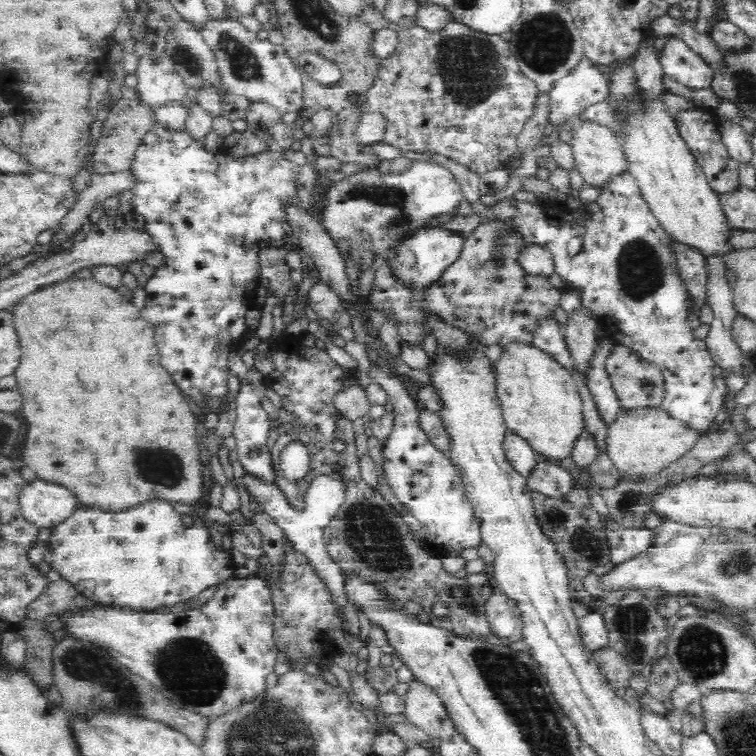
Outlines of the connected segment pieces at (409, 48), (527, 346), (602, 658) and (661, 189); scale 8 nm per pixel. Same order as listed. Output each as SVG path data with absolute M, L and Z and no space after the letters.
M452 15L450 20L444 24L444 27L434 31L428 31L428 29L414 24L412 27L404 26L398 32L396 47L390 55L379 60L376 77L372 80L372 85L367 90L364 110L372 114L380 114L385 120L382 141L387 145L390 144L390 146L394 146L394 148L398 148L402 152L408 150L412 152L420 152L420 150L436 152L443 157L450 158L450 161L467 166L470 171L475 171L481 176L484 172L498 168L502 169L507 165L513 153L517 152L517 136L524 128L526 120L532 117L538 92L537 85L520 72L516 58L511 54L508 41L504 40L500 34L486 34L481 31L474 31L467 24L456 20Z
M514 338L508 344L502 344L501 349L500 358L496 360L493 371L496 379L495 391L500 399L505 425L525 438L536 452L543 454L550 461L560 462L570 457L576 436L585 428L580 413L581 398L570 373L548 353L536 348L532 341L524 342Z
M606 646L594 651L593 658L615 689L628 686L628 680L632 675L631 666L616 650Z
M633 58L617 59L610 64L610 74L606 83L608 93L603 102L611 107L614 116L616 130L613 132L622 147L622 157L627 165L626 172L633 177L652 214L673 240L691 244L705 256L716 250L728 253L732 248L724 243L722 235L728 225L726 217L722 214L716 192L712 190L691 148L679 133L678 121L668 111L668 96L672 96L672 93L667 88L662 88L658 95L646 95L639 83Z

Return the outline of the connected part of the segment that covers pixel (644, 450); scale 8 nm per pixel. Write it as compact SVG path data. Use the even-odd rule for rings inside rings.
M661 406L620 407L614 420L606 424L604 450L619 471L645 478L658 475L671 462L678 460L686 450L692 448L700 435L681 420L672 418Z

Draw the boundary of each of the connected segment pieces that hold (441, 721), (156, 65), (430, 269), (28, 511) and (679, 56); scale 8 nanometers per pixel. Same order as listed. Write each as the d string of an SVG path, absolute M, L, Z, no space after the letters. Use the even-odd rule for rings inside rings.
M412 675L408 691L402 696L407 721L418 726L432 740L452 736L456 731L455 722L448 714L444 701L429 684Z
M154 51L142 56L136 79L143 104L158 106L169 101L181 101L186 96L185 81L177 74L174 62L163 53Z
M422 226L414 228L406 236L400 236L400 240L396 240L390 246L388 254L383 257L384 263L390 271L390 275L404 285L408 291L423 295L432 284L440 280L446 268L456 262L460 250L462 250L462 244L463 238L456 233L438 227Z
M36 479L19 492L23 518L38 528L52 529L78 508L78 500L64 485Z
M670 37L662 50L664 73L692 90L711 88L715 70L684 41Z

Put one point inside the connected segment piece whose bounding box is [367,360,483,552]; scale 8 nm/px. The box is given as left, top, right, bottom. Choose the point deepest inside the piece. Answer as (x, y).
(421, 476)

